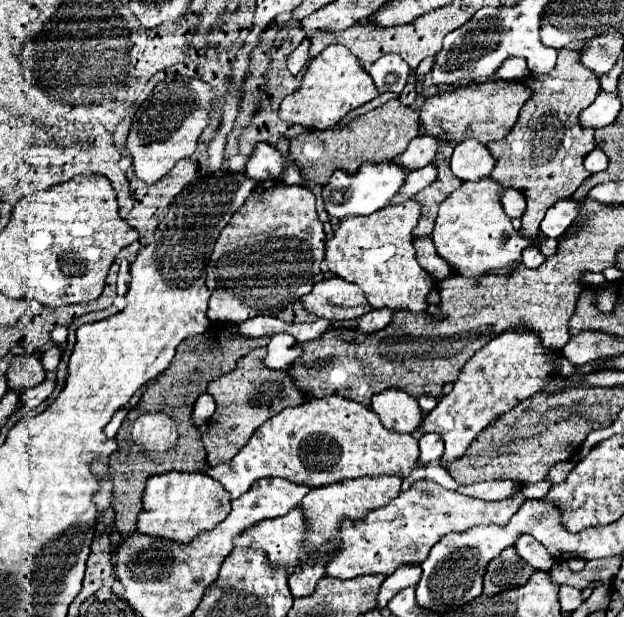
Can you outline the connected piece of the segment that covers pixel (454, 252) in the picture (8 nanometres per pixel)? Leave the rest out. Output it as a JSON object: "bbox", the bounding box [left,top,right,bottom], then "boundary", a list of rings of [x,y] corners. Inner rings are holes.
{"bbox":[433,179,531,277],"boundary":[[[481,179],[481,183],[463,183],[449,199],[439,205],[439,215],[433,229],[433,243],[437,253],[449,261],[459,275],[481,277],[493,269],[503,269],[521,257],[521,251],[531,245],[511,225],[511,219],[501,211],[497,203],[497,181]]]}

